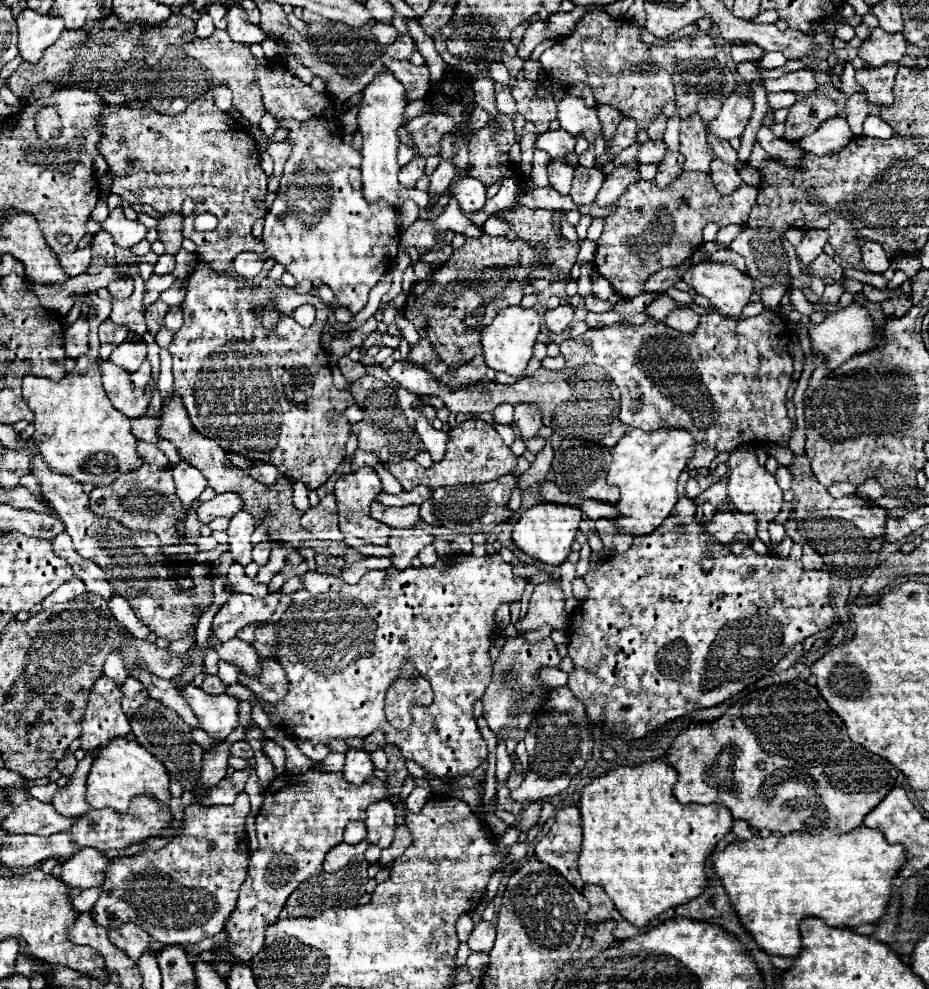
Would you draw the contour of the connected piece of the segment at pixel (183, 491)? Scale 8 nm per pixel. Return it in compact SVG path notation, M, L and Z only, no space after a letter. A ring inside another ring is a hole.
M180 460L178 464L172 466L172 474L174 474L174 482L176 482L176 494L180 496L184 508L188 510L190 504L202 494L202 490L206 488L206 480L202 476L202 472L198 472L196 468L192 468L188 462Z

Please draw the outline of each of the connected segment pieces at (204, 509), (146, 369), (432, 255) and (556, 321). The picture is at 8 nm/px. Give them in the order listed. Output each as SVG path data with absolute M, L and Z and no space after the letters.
M224 492L224 494L218 494L216 498L208 500L208 502L200 502L200 506L198 506L198 520L202 524L208 524L208 522L212 522L218 516L232 518L242 508L244 508L242 500L240 500L240 496L236 496L236 492Z
M142 362L142 366L130 374L130 380L132 380L132 386L134 388L144 388L150 380L150 362Z
M452 244L444 246L444 248L440 248L440 250L432 250L432 252L428 252L428 254L422 254L422 256L420 256L420 260L430 262L432 267L435 268L445 264L446 260L448 260L450 256L452 256Z
M564 304L564 306L556 306L552 310L546 310L544 324L552 332L562 332L570 326L572 318L574 318L574 308L570 304Z

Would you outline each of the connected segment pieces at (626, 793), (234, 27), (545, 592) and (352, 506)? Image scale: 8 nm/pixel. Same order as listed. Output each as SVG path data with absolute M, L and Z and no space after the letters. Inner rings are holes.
M652 760L640 766L618 766L582 790L580 814L584 840L578 858L578 872L584 882L602 886L614 900L616 910L638 928L646 926L658 914L694 900L710 886L706 858L734 824L728 808L720 804L680 804L674 796L676 782L678 774L668 762Z
M238 4L228 8L228 28L226 28L226 32L234 42L242 42L242 44L254 44L254 42L264 40L262 28L248 22L246 10Z
M538 584L532 592L532 598L528 602L528 614L526 618L522 620L522 630L538 630L542 626L552 626L554 630L566 630L568 628L568 618L566 618L566 612L564 612L564 592L562 588L554 586L554 584Z
M370 466L360 468L360 470L338 479L335 484L334 494L338 507L338 516L340 516L340 530L346 532L346 534L352 534L356 538L362 538L368 544L386 546L388 536L390 536L390 528L370 516L370 504L376 500L376 496L380 492L384 492L382 482L380 482L376 470L370 468Z

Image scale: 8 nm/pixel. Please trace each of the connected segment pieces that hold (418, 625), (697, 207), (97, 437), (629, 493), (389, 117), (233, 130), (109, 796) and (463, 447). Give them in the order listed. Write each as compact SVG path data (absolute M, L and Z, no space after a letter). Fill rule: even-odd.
M496 552L496 554L484 554L484 556L474 556L474 554L466 554L464 556L464 562L456 562L452 564L450 560L438 560L436 564L432 566L420 566L420 568L406 568L406 570L398 570L398 568L386 568L386 570L370 570L358 584L350 586L342 580L342 576L336 576L336 574L320 574L318 570L314 570L314 566L302 576L304 580L304 588L294 592L292 594L292 604L290 608L284 612L282 620L280 620L280 650L278 650L278 656L276 660L284 666L286 670L286 676L288 676L288 682L290 682L290 692L288 696L284 698L282 704L276 704L276 706L270 706L270 704L262 704L264 706L264 712L270 716L272 724L276 726L282 726L282 728L288 728L288 732L300 740L308 740L312 744L330 744L332 740L348 740L348 738L364 738L368 736L372 730L376 728L382 728L386 732L386 740L394 746L398 746L402 750L402 756L406 760L412 760L416 764L420 764L426 774L434 774L438 778L458 778L458 776L464 776L464 774L470 774L474 768L480 766L480 762L486 758L486 740L480 736L478 732L478 726L476 726L476 720L474 720L474 714L472 714L472 704L482 698L484 690L488 688L490 684L490 676L492 676L492 660L490 660L490 646L492 646L492 632L496 628L496 622L494 622L494 612L502 606L502 604L514 604L518 598L522 598L522 592L524 592L524 586L528 584L526 578L522 576L514 576L514 570L512 570L512 564L504 562L502 556ZM406 660L412 660L416 664L416 672L426 676L432 684L432 690L434 690L434 702L430 706L416 706L412 710L412 716L414 716L414 722L412 726L408 726L406 730L396 730L384 716L384 694L388 690L388 686L392 684L392 680L398 676L402 664Z
M682 172L680 178L664 190L660 190L654 180L638 180L620 196L616 212L604 218L606 224L594 258L596 270L610 280L620 298L632 300L644 292L648 276L664 266L678 266L700 250L702 228L708 222L716 222L718 226L746 222L756 204L756 196L758 188L748 184L744 184L738 194L720 196L710 176L704 172Z
M92 316L88 320L88 324L90 324L90 350L88 350L88 354L84 354L76 360L76 368L70 374L66 374L64 380L60 380L60 382L52 382L42 376L24 376L22 396L28 404L28 408L36 414L34 442L36 442L40 454L44 456L44 460L48 462L48 466L54 472L72 476L80 484L90 482L94 486L110 486L116 480L116 472L130 472L134 468L140 468L142 458L136 452L138 440L130 432L130 420L122 412L116 412L116 408L112 408L112 402L108 400L102 380L100 380L100 368L96 364L98 350L100 350L100 340L98 340L100 318Z
M630 428L620 442L612 448L612 464L608 470L608 484L620 488L618 522L620 532L626 534L650 534L664 518L672 514L678 500L678 476L686 468L696 450L696 440L684 428L660 428L656 432L644 432L642 428Z
M382 72L374 78L374 82L368 84L368 88L362 92L362 102L360 102L360 110L358 110L358 128L360 134L364 138L364 146L362 146L362 192L364 198L368 202L388 202L394 208L400 208L404 200L411 199L418 204L419 208L425 208L429 203L429 195L427 192L418 189L405 188L398 182L398 128L404 122L404 110L408 106L408 98L406 98L406 88L400 80L396 80L396 76L392 72Z
M200 100L190 104L186 112L176 116L158 114L146 108L128 108L128 106L112 106L106 104L100 114L100 144L98 154L104 156L112 176L112 194L118 194L130 204L148 204L160 214L182 210L182 202L186 196L194 200L194 212L184 216L182 232L184 238L190 238L198 248L198 260L208 264L214 272L224 272L226 276L238 278L232 270L232 260L236 254L250 250L264 254L264 242L252 236L252 226L256 220L266 216L266 184L268 176L260 168L260 156L256 150L254 138L244 130L244 126L228 112L218 110L216 106L206 106ZM210 212L218 218L218 226L212 232L196 232L194 218L198 214Z
M116 738L104 748L100 748L100 752L94 758L92 770L88 774L86 800L92 808L112 808L116 812L128 812L130 800L138 794L152 796L152 800L170 806L170 774L164 768L164 764L136 740Z
M476 420L462 422L454 428L448 430L448 446L446 454L440 462L434 462L430 468L422 468L416 460L402 460L402 462L392 462L384 464L384 468L402 484L404 490L414 490L416 486L424 484L428 488L440 488L440 486L458 486L458 484L474 484L474 482L490 482L498 480L506 474L512 474L518 466L518 458L514 452L504 444L504 440L498 436L498 432Z

